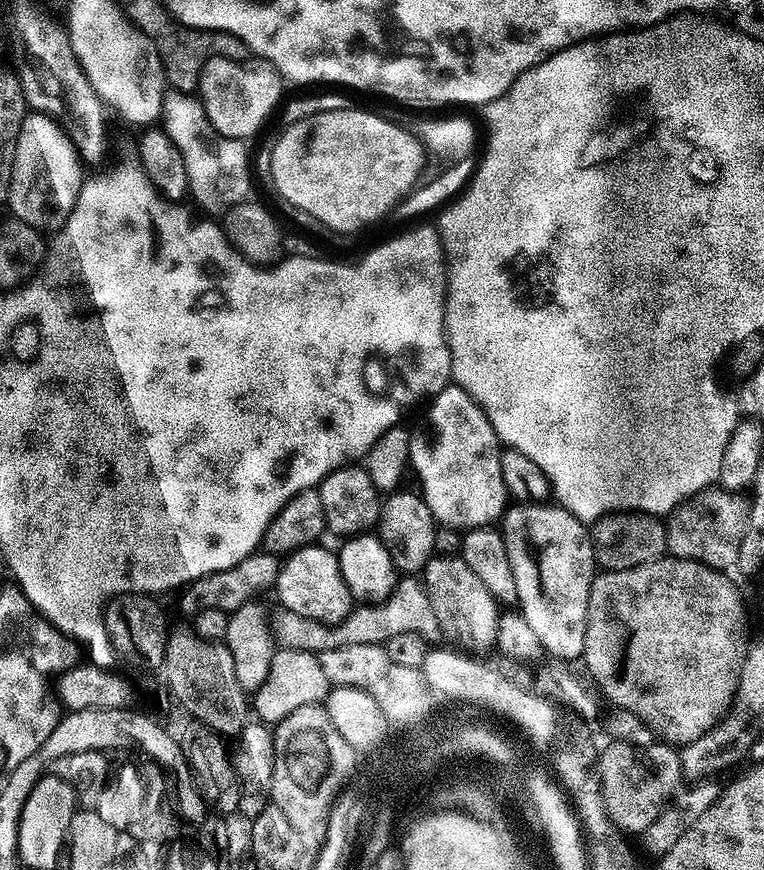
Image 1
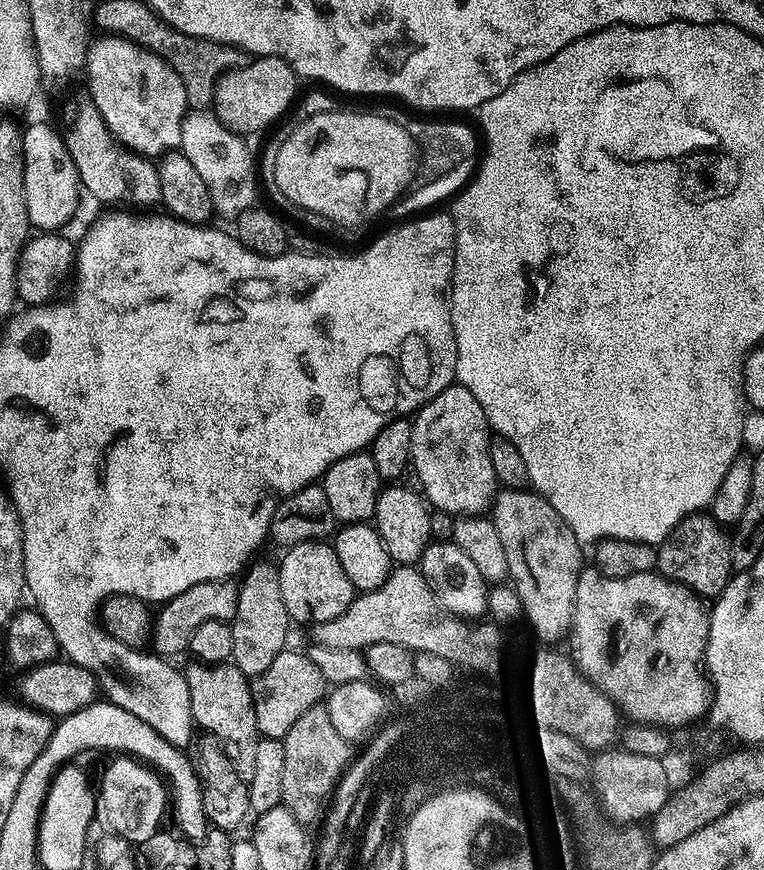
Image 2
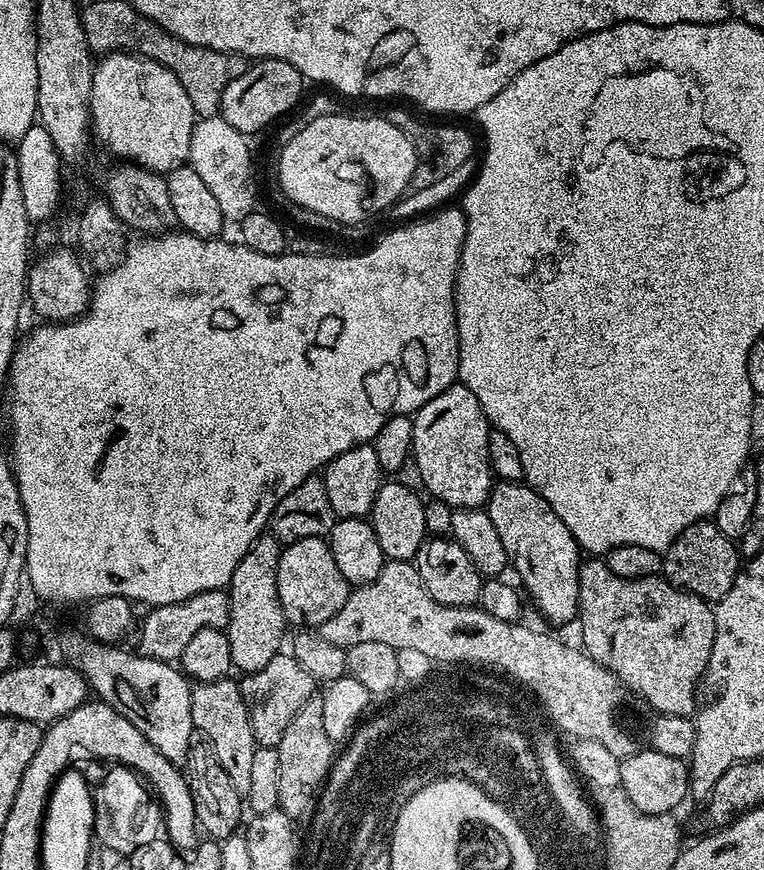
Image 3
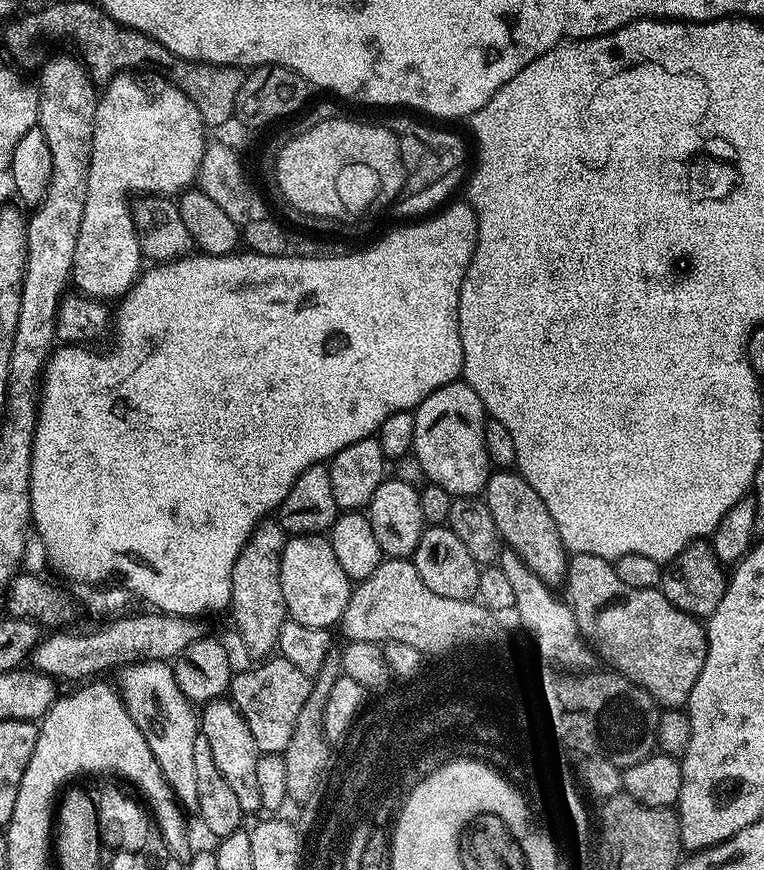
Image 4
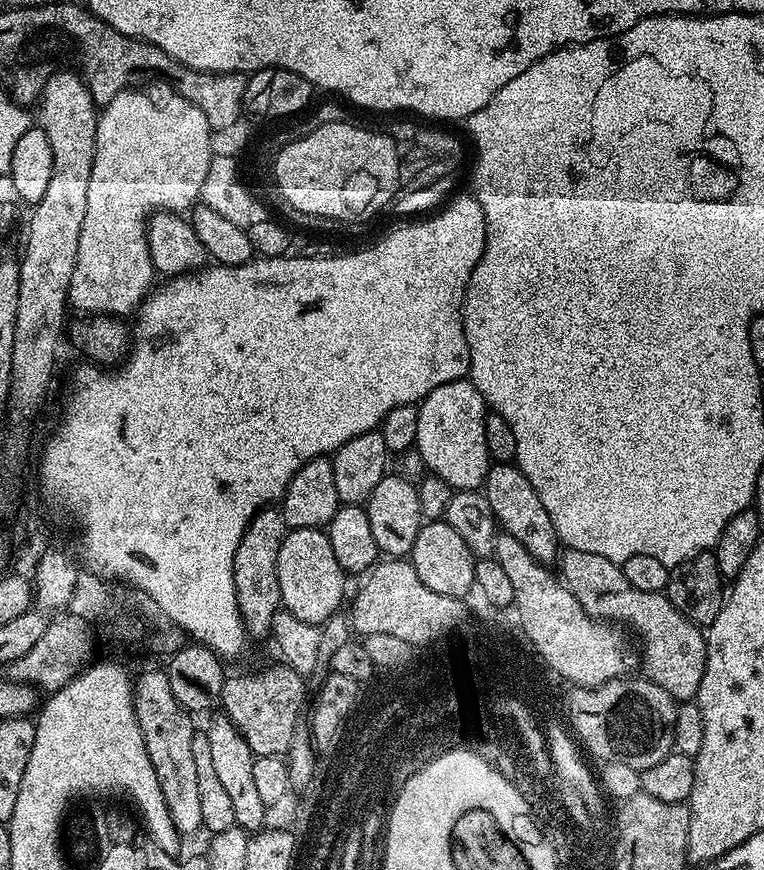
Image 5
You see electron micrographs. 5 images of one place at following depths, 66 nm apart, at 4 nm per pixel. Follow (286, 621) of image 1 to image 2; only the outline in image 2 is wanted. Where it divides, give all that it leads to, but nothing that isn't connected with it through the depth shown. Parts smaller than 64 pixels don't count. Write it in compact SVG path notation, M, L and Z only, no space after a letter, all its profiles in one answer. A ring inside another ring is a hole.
M396 566L388 573L386 582L382 582L380 588L374 589L373 592L359 593L350 602L350 606L338 618L330 618L330 622L318 622L311 625L310 638L312 644L326 646L330 650L354 650L360 652L374 646L375 643L397 643L411 650L413 653L425 652L428 656L436 656L437 659L444 660L451 656L452 659L468 660L468 664L484 664L484 656L472 656L472 652L480 652L480 636L472 636L472 624L465 622L463 619L451 616L440 607L436 601L436 595L426 586L426 578L421 574L419 567L416 566Z

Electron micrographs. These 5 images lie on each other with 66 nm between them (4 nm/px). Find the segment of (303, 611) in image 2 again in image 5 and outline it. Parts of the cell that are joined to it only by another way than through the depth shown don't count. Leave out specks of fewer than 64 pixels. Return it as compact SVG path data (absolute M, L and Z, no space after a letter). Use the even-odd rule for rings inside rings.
M293 528L284 537L282 550L278 550L278 590L283 611L294 614L294 618L302 618L302 622L317 626L325 624L330 617L341 611L344 580L346 573L342 566L338 566L338 558L334 558L327 531L319 528Z

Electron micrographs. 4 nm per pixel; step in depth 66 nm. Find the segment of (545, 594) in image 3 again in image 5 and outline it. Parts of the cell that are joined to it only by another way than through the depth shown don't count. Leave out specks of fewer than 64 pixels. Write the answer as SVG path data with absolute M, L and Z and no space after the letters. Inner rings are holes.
M493 463L483 482L482 491L490 502L490 510L494 510L497 525L516 538L537 562L548 566L551 565L552 559L552 563L557 559L562 545L556 539L554 522L550 522L550 514L546 514L546 506L542 506L542 498L538 498L534 486L530 486L530 482L515 463Z

